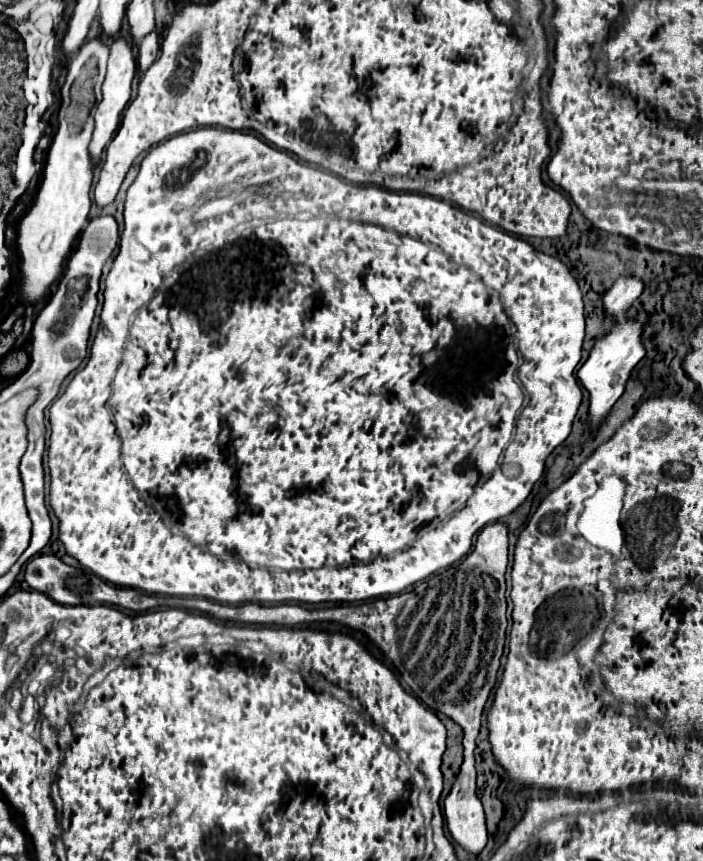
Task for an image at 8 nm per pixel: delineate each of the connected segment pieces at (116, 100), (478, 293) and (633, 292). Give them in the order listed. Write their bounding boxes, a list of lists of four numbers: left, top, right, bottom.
[[90,36,138,162],[48,128,586,604],[604,276,644,316]]

